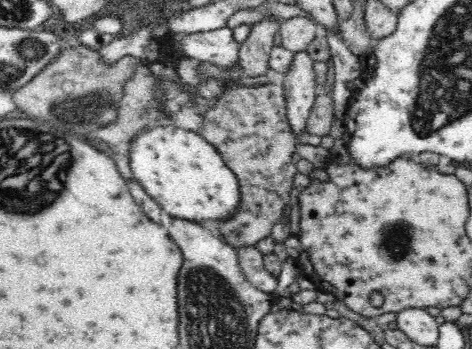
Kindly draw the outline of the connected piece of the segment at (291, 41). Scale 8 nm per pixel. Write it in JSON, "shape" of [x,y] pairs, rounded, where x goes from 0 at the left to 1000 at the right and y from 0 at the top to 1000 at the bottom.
{"shape":[[[644,46],[606,54],[593,74],[593,126],[617,149],[644,149],[669,103],[672,66]]]}

